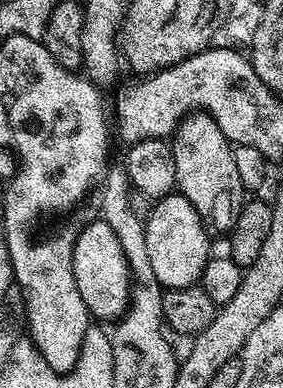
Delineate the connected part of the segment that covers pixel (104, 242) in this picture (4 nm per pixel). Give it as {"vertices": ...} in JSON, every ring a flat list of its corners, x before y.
{"vertices":[[93,220,84,227,79,227,72,253,72,271,78,284,78,292,82,295,82,300,86,300,86,308,93,319,116,320,128,309,130,301,128,261,122,252,122,244,118,244,118,236,114,236,110,224]]}

